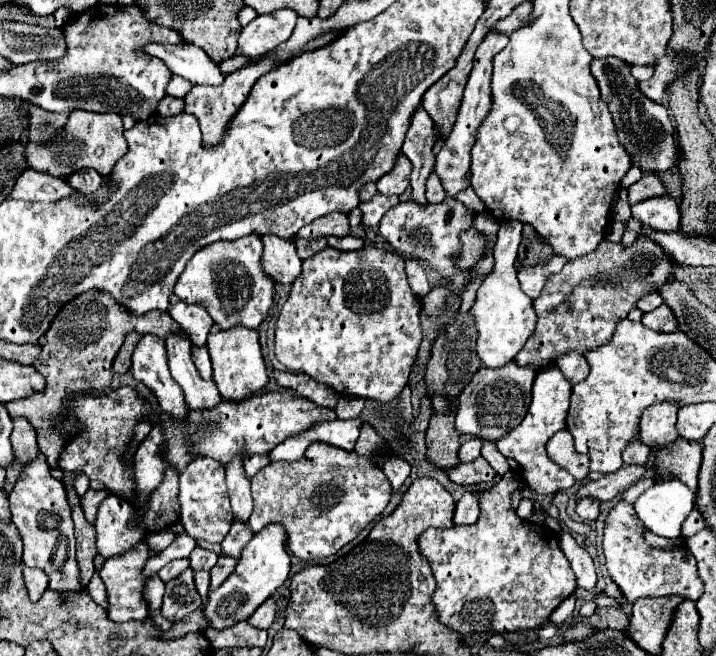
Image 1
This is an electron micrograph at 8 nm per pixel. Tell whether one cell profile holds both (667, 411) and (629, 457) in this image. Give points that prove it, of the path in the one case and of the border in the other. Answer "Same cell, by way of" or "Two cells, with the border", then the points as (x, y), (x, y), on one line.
Two cells, with the border (639, 429), (641, 430), (642, 443), (645, 443), (646, 445), (649, 445), (653, 448)

